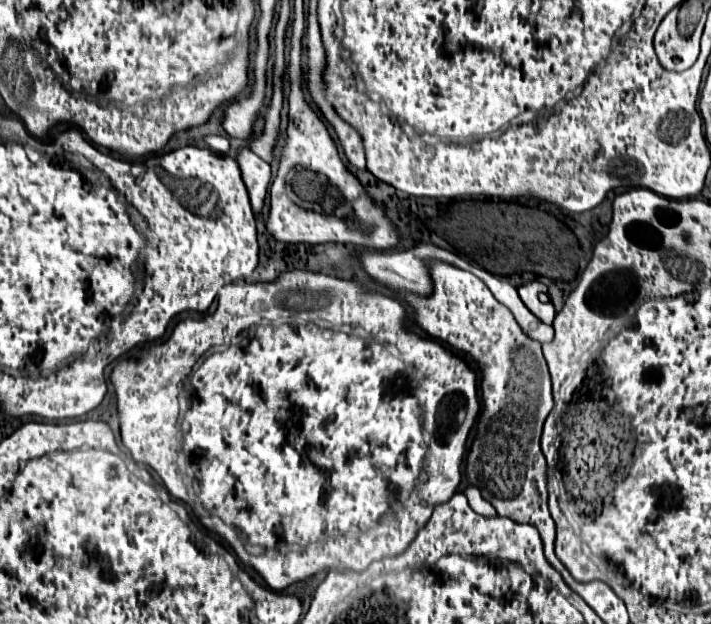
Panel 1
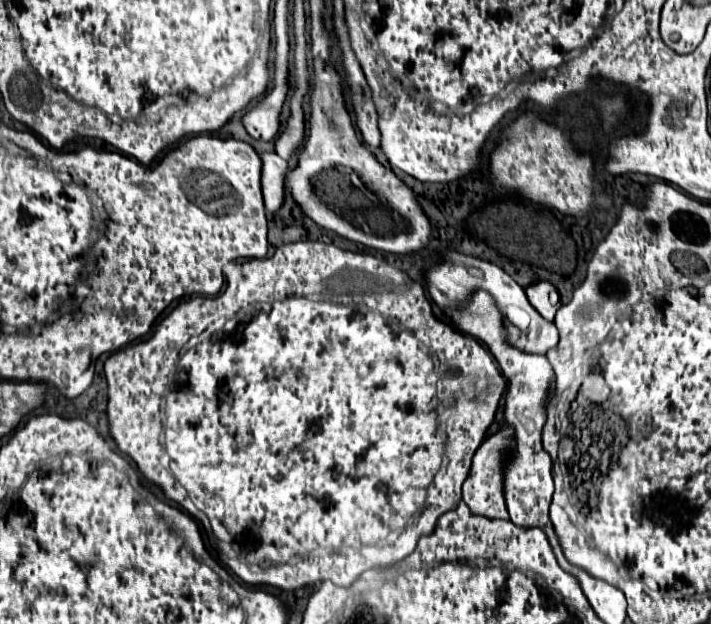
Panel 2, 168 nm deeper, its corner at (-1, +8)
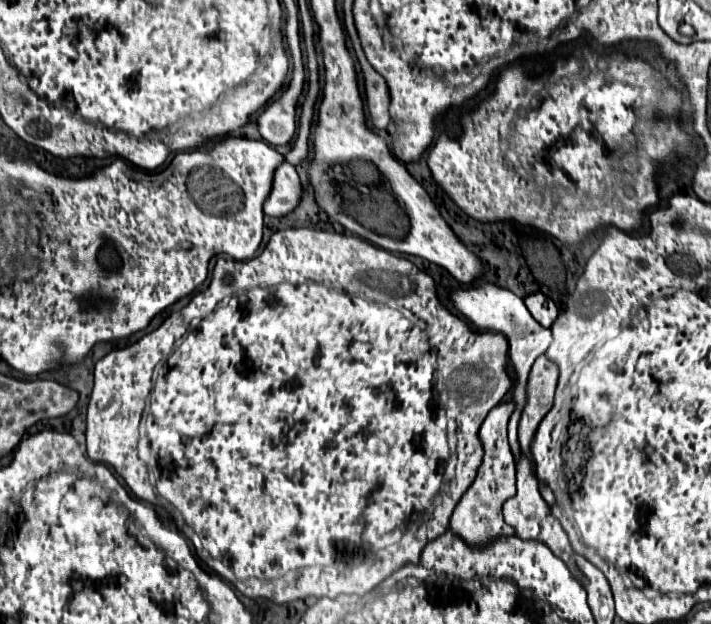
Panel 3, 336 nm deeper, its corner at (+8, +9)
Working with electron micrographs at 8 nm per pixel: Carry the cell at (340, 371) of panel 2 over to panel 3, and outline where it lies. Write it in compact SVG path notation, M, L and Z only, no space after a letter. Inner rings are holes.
M289 228L289 230L281 230L281 232L277 232L277 234L275 234L275 236L271 236L271 240L269 240L269 244L267 244L267 246L265 246L265 250L263 250L263 252L261 252L261 254L259 254L259 256L255 256L255 258L251 258L251 260L243 260L243 262L239 262L239 260L233 260L233 258L229 258L229 256L221 256L221 258L219 258L219 260L217 260L217 264L215 264L215 268L213 268L213 274L211 274L211 282L209 282L209 286L207 286L207 288L205 288L205 290L203 290L203 292L198 292L198 293L196 293L196 294L195 294L195 295L194 295L194 296L193 296L193 297L192 297L192 299L191 299L191 300L190 300L190 302L189 302L189 303L188 303L188 305L186 305L186 306L185 306L185 308L182 308L182 309L181 309L181 310L179 310L179 311L176 311L176 312L173 312L173 313L172 313L172 314L171 314L171 316L169 316L169 318L167 318L167 319L166 319L166 320L165 320L165 321L164 321L164 322L163 322L163 324L161 324L161 326L159 326L159 328L157 328L157 330L153 330L153 332L149 332L149 334L145 334L145 336L143 336L143 338L139 338L139 340L137 340L137 342L133 342L133 344L129 344L129 346L125 346L125 348L119 348L119 350L113 350L113 352L109 352L109 354L107 354L107 356L105 356L105 358L101 358L101 360L99 360L99 362L97 362L97 364L95 364L95 386L93 386L93 392L91 392L91 400L89 400L89 408L87 408L87 456L89 456L89 458L91 458L91 460L93 460L93 462L101 462L101 464L109 464L109 466L113 466L113 468L115 468L115 472L117 472L117 474L119 474L119 476L121 476L121 478L123 478L123 480L125 480L125 482L127 482L127 486L129 486L129 488L131 488L131 492L133 492L133 494L135 494L135 496L137 496L137 498L139 498L139 500L145 500L145 502L149 502L149 504L155 504L155 506L163 506L163 508L167 508L167 512L169 512L169 506L171 506L171 508L177 508L177 510L179 510L179 514L181 514L181 518L183 518L183 520L185 520L185 524L187 524L187 526L189 526L189 528L191 528L191 530L193 530L193 532L195 532L195 534L197 534L197 536L199 536L199 538L201 538L201 544L205 544L205 552L209 552L209 556L205 556L205 560L203 560L203 562L205 562L205 564L207 564L207 566L209 566L209 568L211 568L211 570L213 570L213 572L215 572L215 574L217 574L217 576L221 576L221 578L223 578L223 580L227 580L227 582L229 582L229 584L233 584L233 586L235 586L235 588L237 588L237 590L239 590L239 592L241 592L241 594L243 594L243 596L247 596L247 598L267 598L267 600L271 600L271 602L275 602L275 604L289 604L289 602L295 602L295 600L305 600L305 598L311 598L311 596L313 596L313 598L336 598L336 599L334 599L334 600L339 600L339 598L340 598L340 596L339 596L339 594L357 594L357 596L363 596L363 594L367 594L367 592L371 592L371 590L373 590L373 588L375 588L375 586L377 586L377 584L379 584L379 582L383 582L383 580L385 580L385 578L387 578L387 576L391 576L391 574L393 574L393 572L395 572L395 570L399 570L399 568L403 568L403 566L405 566L405 564L417 564L417 562L419 562L419 556L421 556L421 552L423 552L423 548L425 548L425 546L427 546L427 544L429 544L429 542L431 542L431 540L435 540L435 538L437 538L437 536L441 536L441 534L445 534L445 532L447 532L447 530L449 530L449 518L451 518L451 514L453 514L453 508L455 508L455 506L457 506L457 502L459 502L459 498L461 498L461 496L459 496L459 494L461 494L461 492L465 492L465 490L467 490L467 488L469 488L469 486L471 486L471 482L473 482L473 480L475 480L475 474L477 474L477 468L479 468L479 464L481 464L481 460L483 460L483 448L481 448L481 442L479 442L479 436L477 436L477 432L479 432L479 426L481 426L481 422L483 422L483 420L485 420L485 416L487 416L487 414L489 414L489 410L491 410L491 408L495 408L495 406L497 406L497 404L499 404L499 402L501 402L501 400L503 400L503 396L505 396L505 394L507 394L507 392L509 392L509 390L511 390L511 386L513 386L513 380L511 380L511 376L509 376L509 374L507 374L507 340L505 340L505 336L501 336L501 334L499 334L499 332L477 332L477 330L473 330L473 352L469 352L469 328L471 328L471 326L469 326L469 324L467 324L467 322L465 322L465 320L461 320L461 318L459 318L459 316L455 316L455 314L453 314L453 312L451 312L451 310L449 310L449 308L445 308L445 306L441 306L441 304L439 304L439 302L437 302L437 286L435 286L435 280L433 280L433 278L431 278L431 276L429 276L429 274L425 274L425 272L421 272L421 270L419 270L419 268L417 268L417 266L415 266L415 264L413 264L413 262L409 262L409 260L407 260L407 258L401 258L401 256L395 256L395 254L391 254L391 252L387 252L387 250L383 250L383 248L379 248L379 246L373 246L373 244L371 244L371 242L367 242L367 240L363 240L363 238L359 238L359 236L353 236L353 234L335 234L335 232L325 232L325 230L309 230L309 228ZM289 234L293 234L293 238L295 238L295 240L293 240L293 242L291 242L291 236L289 236ZM291 244L293 244L293 246L291 246ZM305 260L307 260L307 262L305 262ZM309 260L311 260L311 262L309 262ZM271 280L275 280L275 284L265 284L265 286L261 286L261 284L263 284L263 282L271 282ZM377 280L407 280L407 282L409 282L409 284L407 284L407 288L405 288L405 294L403 294L403 298L397 298L397 296L387 296L387 294L383 294L383 292L381 292L381 288L377 288ZM225 288L245 288L245 292L225 292ZM225 296L227 296L227 298L225 298ZM393 298L395 298L395 304L393 304ZM193 319L201 319L201 322L199 322L199 326L198 326L198 327L197 327L197 326L193 326L193 323L192 323L192 321L193 321ZM187 328L188 328L188 330L187 330ZM183 334L184 334L184 335L183 335ZM184 336L185 336L185 338L184 338L184 340L182 340L182 342L180 342L180 345L179 345L179 348L177 348L177 349L175 349L175 348L174 348L174 347L175 347L175 343L176 343L176 342L177 342L177 341L179 341L179 340L180 340L180 339L181 339L181 338L182 338L182 337L184 337ZM177 338L178 338L178 340L177 340ZM175 340L176 340L176 341L175 341ZM173 344L174 344L174 345L173 345ZM171 350L173 350L173 352L171 352ZM169 352L171 352L171 356L169 356ZM165 356L169 356L169 358L165 358ZM163 358L165 358L165 360L163 360ZM157 360L161 360L161 361L160 361L160 362L158 362L158 364L157 364ZM471 362L473 362L473 368L469 368L469 364L471 364ZM153 370L154 370L154 371L153 371ZM152 374L153 374L153 376L152 376ZM152 377L153 377L153 382L152 382L152 381L151 381L151 380L152 380ZM437 380L439 380L439 382L437 382ZM443 380L447 380L447 382L443 382ZM471 382L473 382L473 392L479 392L479 394L481 394L481 392L483 392L483 394L487 394L487 398L485 398L485 396L483 396L483 398L479 398L479 396L475 396L475 394L471 394L471 396L469 396L469 392L467 392L467 386L471 386ZM435 384L437 384L437 386L441 386L441 400L443 400L443 404L445 404L445 406L447 406L447 408L445 408L445 410L443 410L443 408L441 408L441 404L439 404L439 400L437 400L437 398L435 398ZM151 388L152 388L152 390L151 390ZM457 390L459 390L459 392L461 392L461 394L459 394L459 408L461 408L461 404L465 404L465 400L469 400L469 402L471 402L471 404L469 404L469 406L467 406L467 410L469 410L469 414L467 414L467 418L463 418L463 414L461 414L461 412L457 412L457 406L455 406L455 400L457 400ZM149 392L150 392L150 396L151 396L151 413L150 413L150 408L149 408L149 414L143 414L143 418L144 418L144 419L145 419L145 420L144 420L144 421L145 421L145 424L146 424L146 430L147 430L147 436L149 436L149 437L148 437L148 438L149 438L149 442L150 442L150 452L151 452L151 458L150 458L150 460L149 460L149 461L148 461L148 472L149 472L149 474L150 474L150 479L151 479L151 482L154 482L154 484L152 484L152 485L153 485L153 486L154 486L154 487L153 487L153 486L151 486L151 482L150 482L150 480L149 480L149 476L147 476L147 466L145 466L145 464L143 464L143 462L141 462L141 460L139 460L139 456L137 456L137 428L139 428L139 420L141 420L141 412L143 412L143 406L145 406L145 403L146 403L146 400L147 400L147 399L148 399L148 397L147 397L147 396L149 396ZM397 392L399 392L399 394L397 394ZM397 396L399 396L399 398L397 398ZM473 396L475 396L475 398L473 398ZM451 400L453 400L453 402L451 402ZM483 400L485 400L485 404L483 404L483 406L475 406L475 404L479 404L479 402L483 402ZM487 400L489 400L489 404L487 404ZM471 406L475 406L475 408L477 408L477 412L473 412L473 410L471 410ZM429 408L437 408L437 432L445 432L445 448L449 448L449 450L451 450L451 449L450 449L450 447L449 447L449 445L448 445L448 431L447 431L447 416L445 416L445 412L449 412L449 420L453 420L453 422L455 422L455 424L459 424L459 426L461 426L461 428L459 428L459 434L457 434L457 445L456 445L456 453L452 453L452 451L451 451L451 458L449 458L449 460L445 460L445 456L437 456L437 452L433 452L433 440L429 440L429 436L425 436L425 428L429 428L429 420L433 420L433 412L429 412ZM459 414L461 414L461 416L459 416ZM457 416L459 416L459 418L457 418ZM445 462L446 462L446 463L447 463L447 467L448 467L448 474L449 474L449 473L450 473L450 475L445 475ZM443 464L444 464L444 466L443 466ZM155 465L157 465L157 466L158 466L158 467L159 467L159 469L160 469L160 475L159 475L159 477L158 477L158 478L157 478L157 479L156 479L156 478L155 478L155 476L154 476L154 467L155 467ZM443 468L444 468L444 470L443 470ZM165 488L167 488L167 490L165 490ZM153 489L154 489L154 490L155 490L155 492L153 492ZM453 490L455 490L455 494L453 494ZM167 498L169 498L169 500L167 500ZM337 596L338 596L338 597L337 597Z

